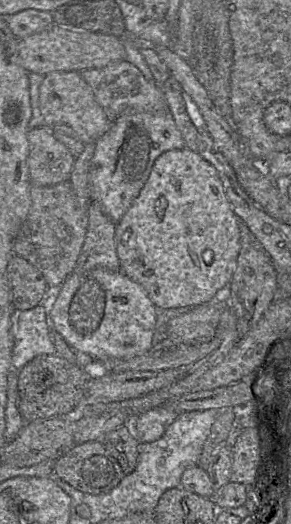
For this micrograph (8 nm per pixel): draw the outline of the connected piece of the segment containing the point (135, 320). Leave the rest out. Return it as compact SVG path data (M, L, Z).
M95 268L71 273L55 292L51 328L74 349L94 359L129 359L153 346L158 308L140 284L122 271Z

